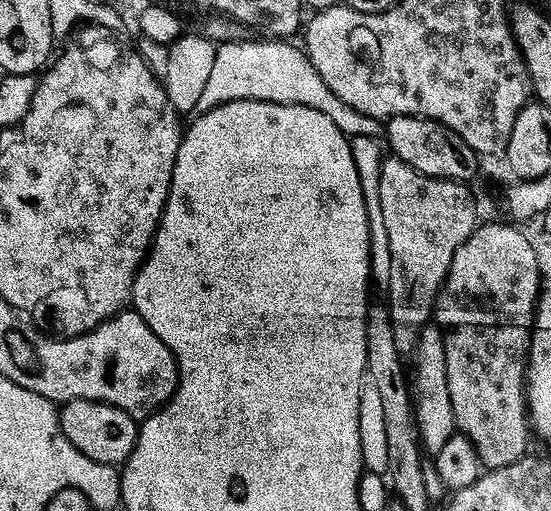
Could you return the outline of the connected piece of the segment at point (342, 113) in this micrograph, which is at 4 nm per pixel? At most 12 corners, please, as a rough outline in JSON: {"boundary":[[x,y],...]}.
{"boundary":[[216,46],[195,115],[256,99],[317,109],[345,136],[380,120],[341,101],[302,46]]}

